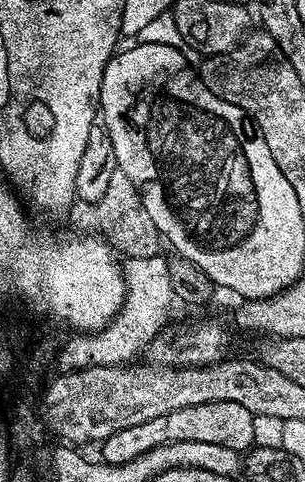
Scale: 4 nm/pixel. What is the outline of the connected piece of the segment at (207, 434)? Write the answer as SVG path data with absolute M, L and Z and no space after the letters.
M213 401L192 407L177 409L167 416L156 417L153 421L136 425L133 428L123 428L113 433L101 443L102 462L116 465L131 461L141 453L147 453L157 445L176 443L177 441L210 441L212 445L225 445L229 449L246 453L256 446L253 437L254 415L245 409L245 405L237 405L233 401Z

